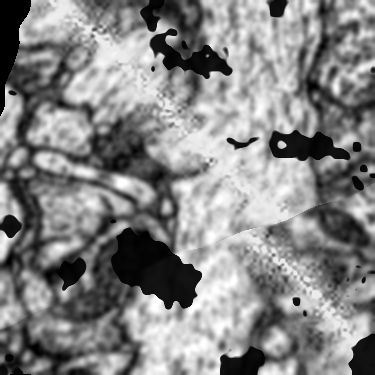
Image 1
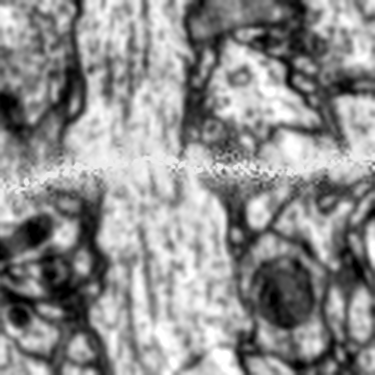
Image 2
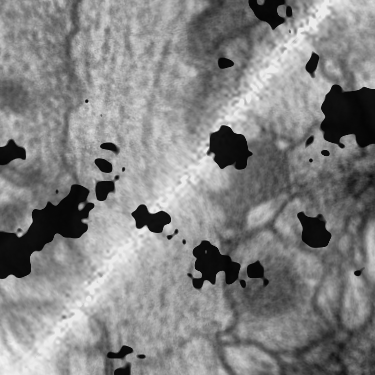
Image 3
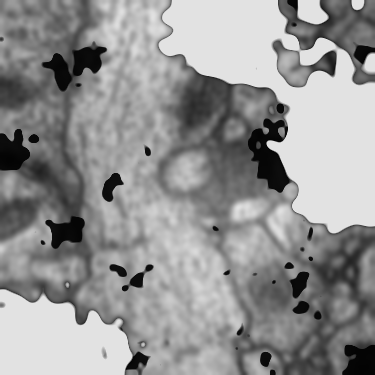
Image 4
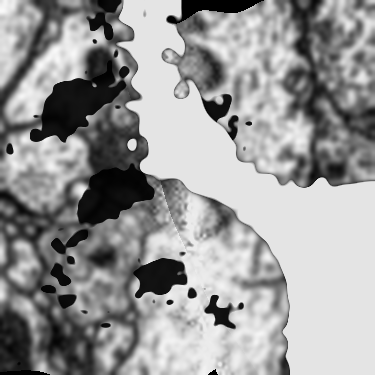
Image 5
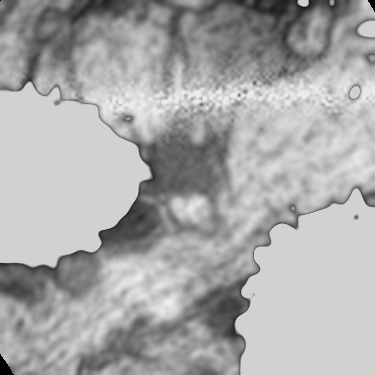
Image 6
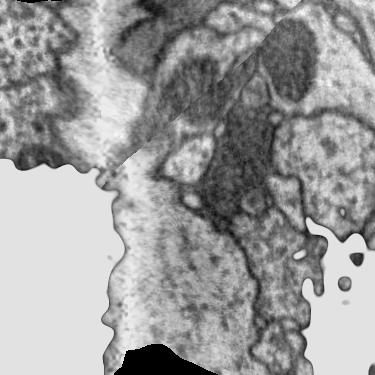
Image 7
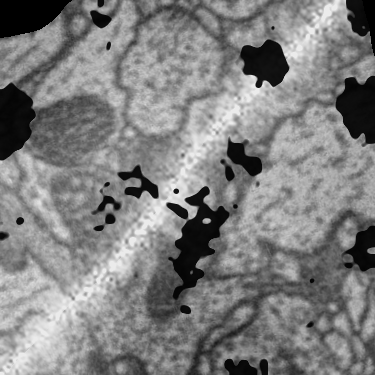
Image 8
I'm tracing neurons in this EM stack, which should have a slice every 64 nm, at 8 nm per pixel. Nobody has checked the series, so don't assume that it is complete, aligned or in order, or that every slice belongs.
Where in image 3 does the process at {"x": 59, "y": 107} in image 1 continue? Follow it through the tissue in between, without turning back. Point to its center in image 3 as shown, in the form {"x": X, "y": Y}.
{"x": 318, "y": 162}

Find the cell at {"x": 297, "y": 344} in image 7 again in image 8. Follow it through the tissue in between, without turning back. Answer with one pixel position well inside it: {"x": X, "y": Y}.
{"x": 349, "y": 52}

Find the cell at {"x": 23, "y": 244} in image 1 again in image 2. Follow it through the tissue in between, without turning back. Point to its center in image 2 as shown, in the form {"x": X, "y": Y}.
{"x": 356, "y": 246}

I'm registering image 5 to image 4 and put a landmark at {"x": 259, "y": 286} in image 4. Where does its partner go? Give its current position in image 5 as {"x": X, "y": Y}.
{"x": 115, "y": 256}

